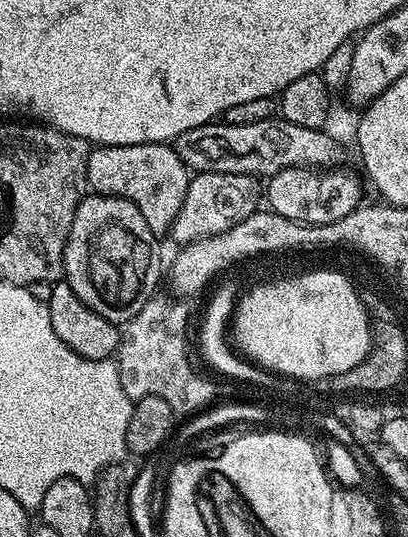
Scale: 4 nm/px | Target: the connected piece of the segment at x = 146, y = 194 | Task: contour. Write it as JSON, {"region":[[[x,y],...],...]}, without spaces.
{"region":[[[149,141],[139,145],[99,145],[91,148],[86,183],[99,197],[123,197],[136,203],[136,207],[140,207],[140,215],[144,215],[144,223],[148,223],[155,238],[162,239],[169,234],[176,215],[180,213],[184,195],[188,195],[191,176],[191,170],[187,169],[186,162],[176,155],[173,144]]]}

